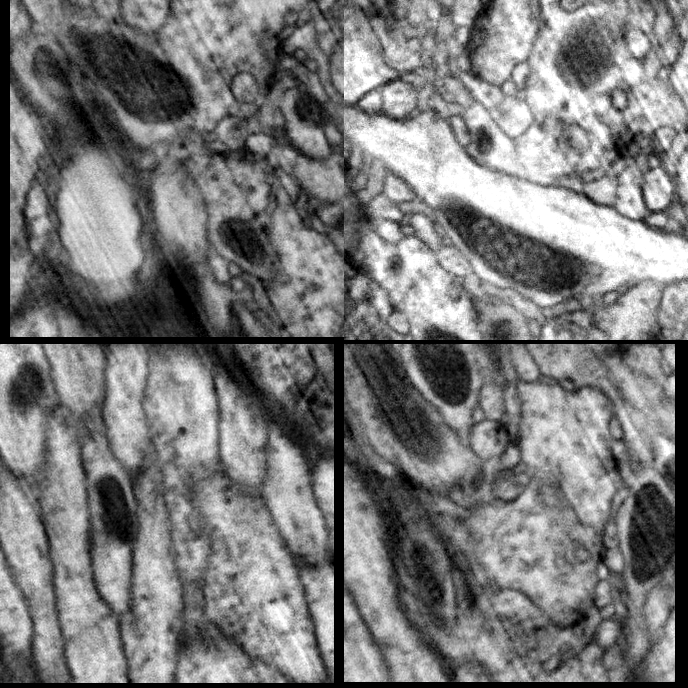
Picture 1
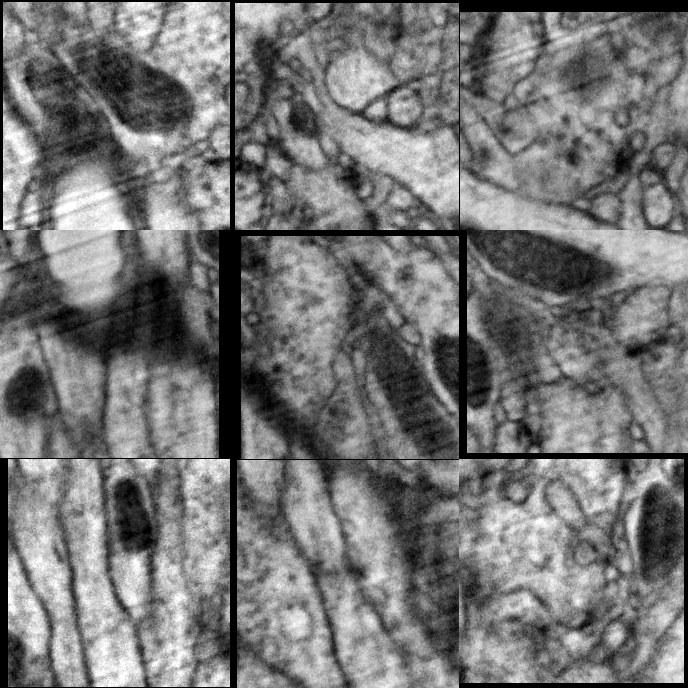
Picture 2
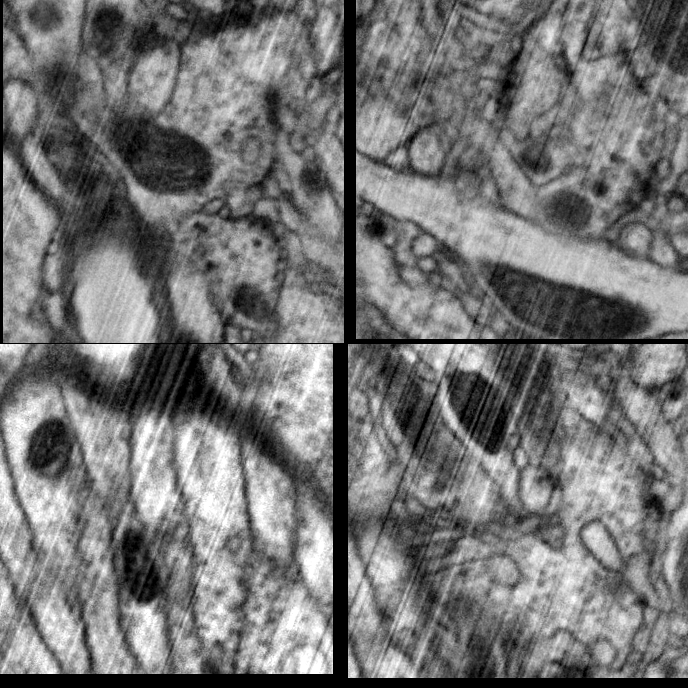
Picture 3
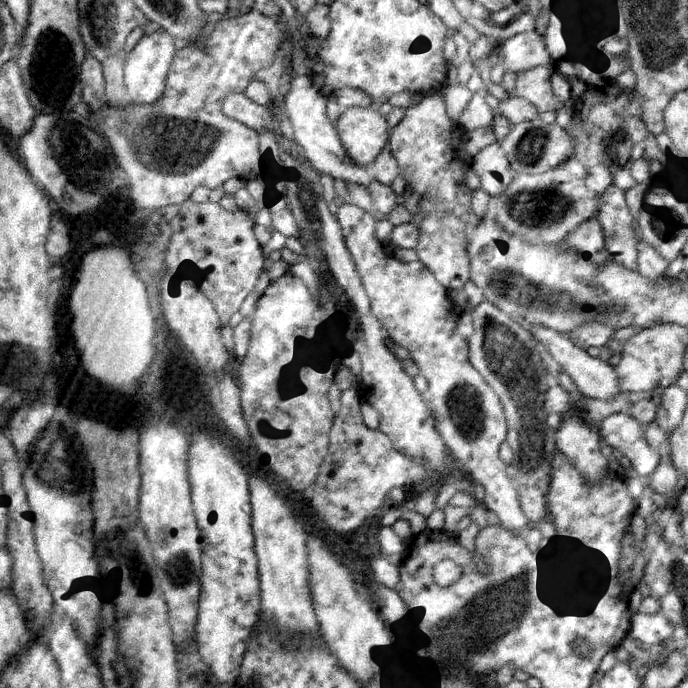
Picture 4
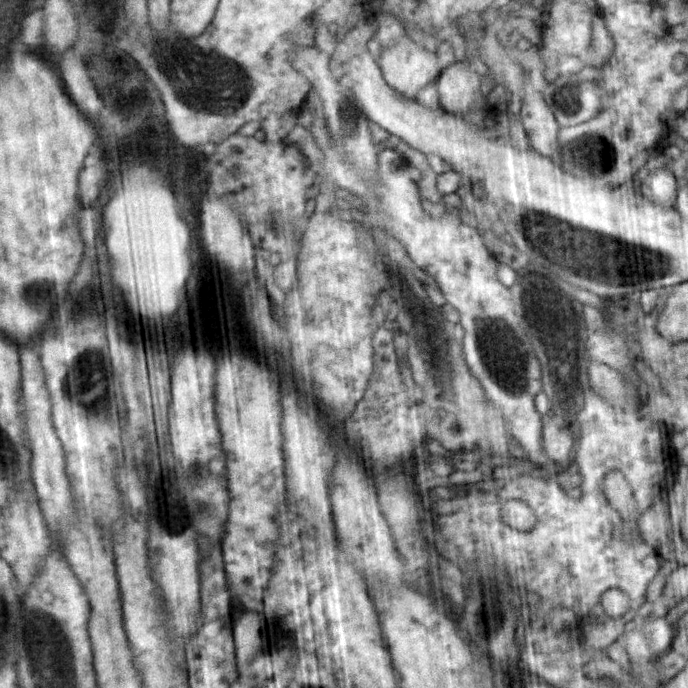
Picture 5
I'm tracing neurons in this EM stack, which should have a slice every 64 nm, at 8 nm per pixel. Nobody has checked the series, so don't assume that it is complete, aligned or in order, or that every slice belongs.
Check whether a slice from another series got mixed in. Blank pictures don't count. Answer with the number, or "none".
none

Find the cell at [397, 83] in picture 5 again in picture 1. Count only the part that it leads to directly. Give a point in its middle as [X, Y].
[353, 64]

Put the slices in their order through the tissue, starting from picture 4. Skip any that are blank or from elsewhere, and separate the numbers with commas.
4, 5, 3, 2, 1

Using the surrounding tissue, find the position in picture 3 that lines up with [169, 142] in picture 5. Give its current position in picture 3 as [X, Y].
[134, 225]

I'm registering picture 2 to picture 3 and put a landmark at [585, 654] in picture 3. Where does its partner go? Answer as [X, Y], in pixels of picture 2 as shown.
[544, 611]

